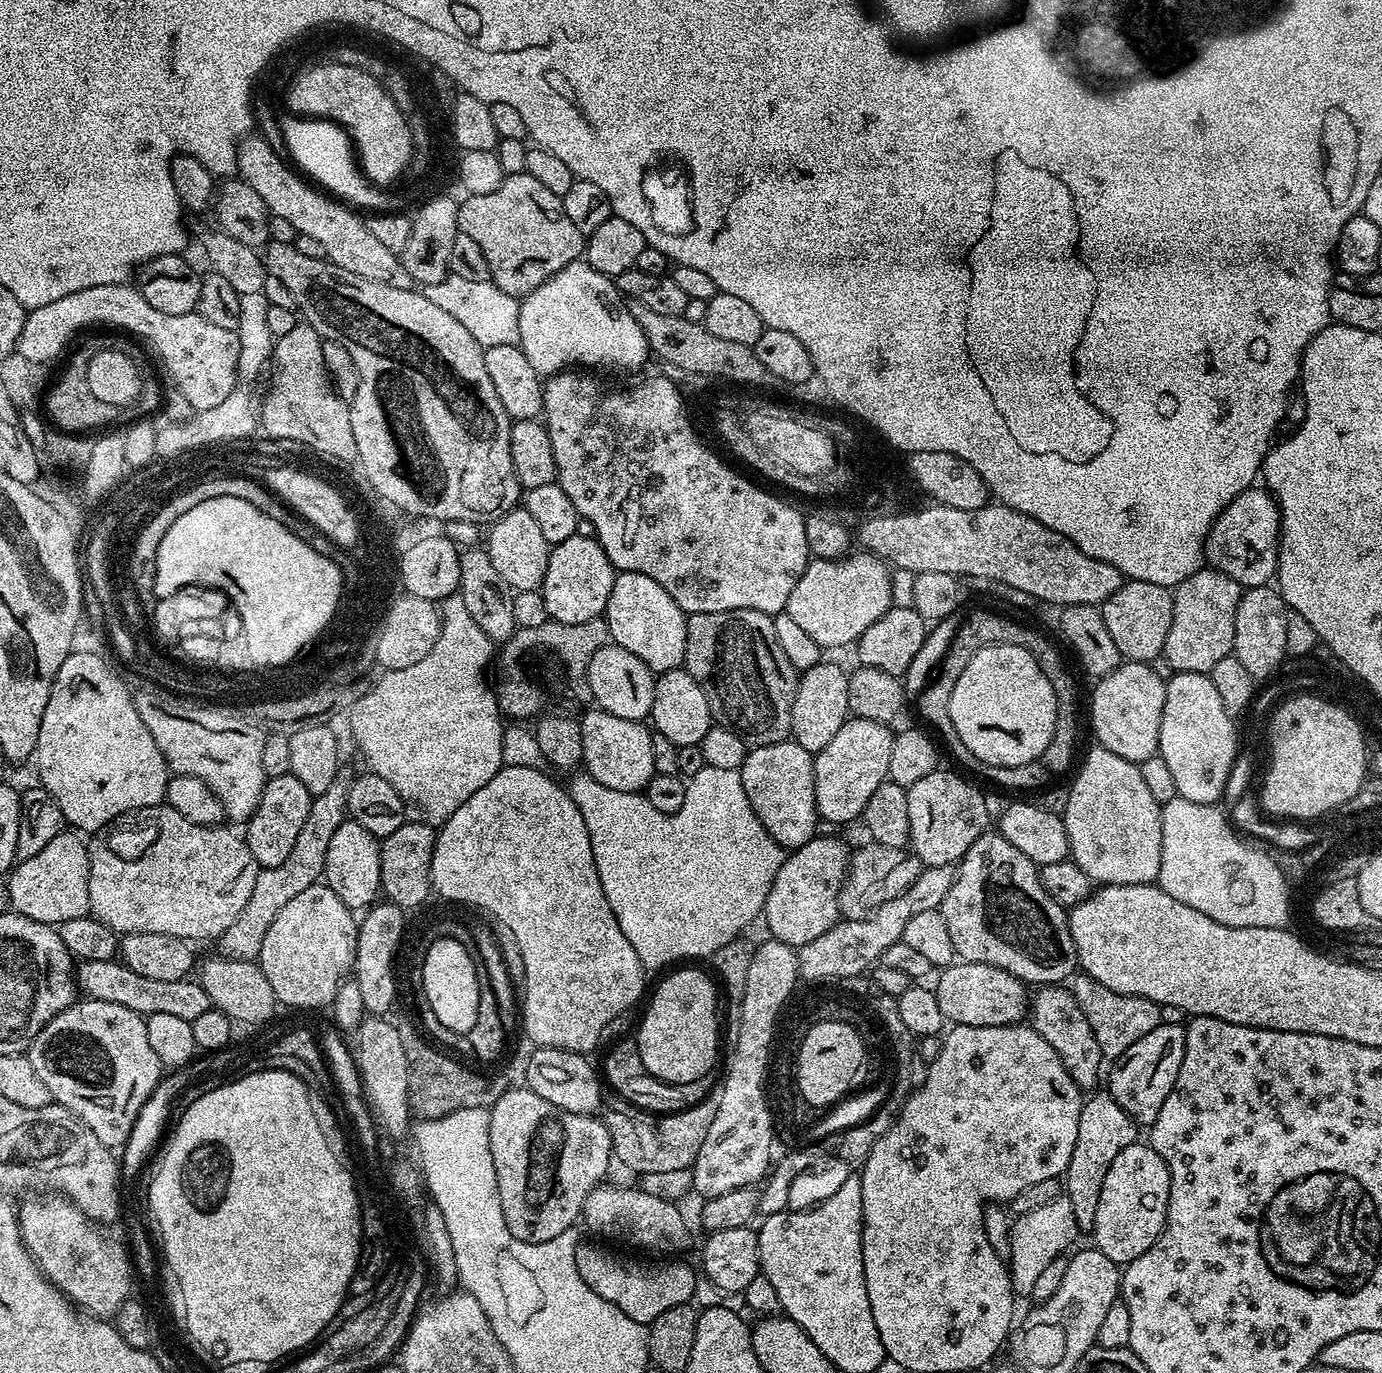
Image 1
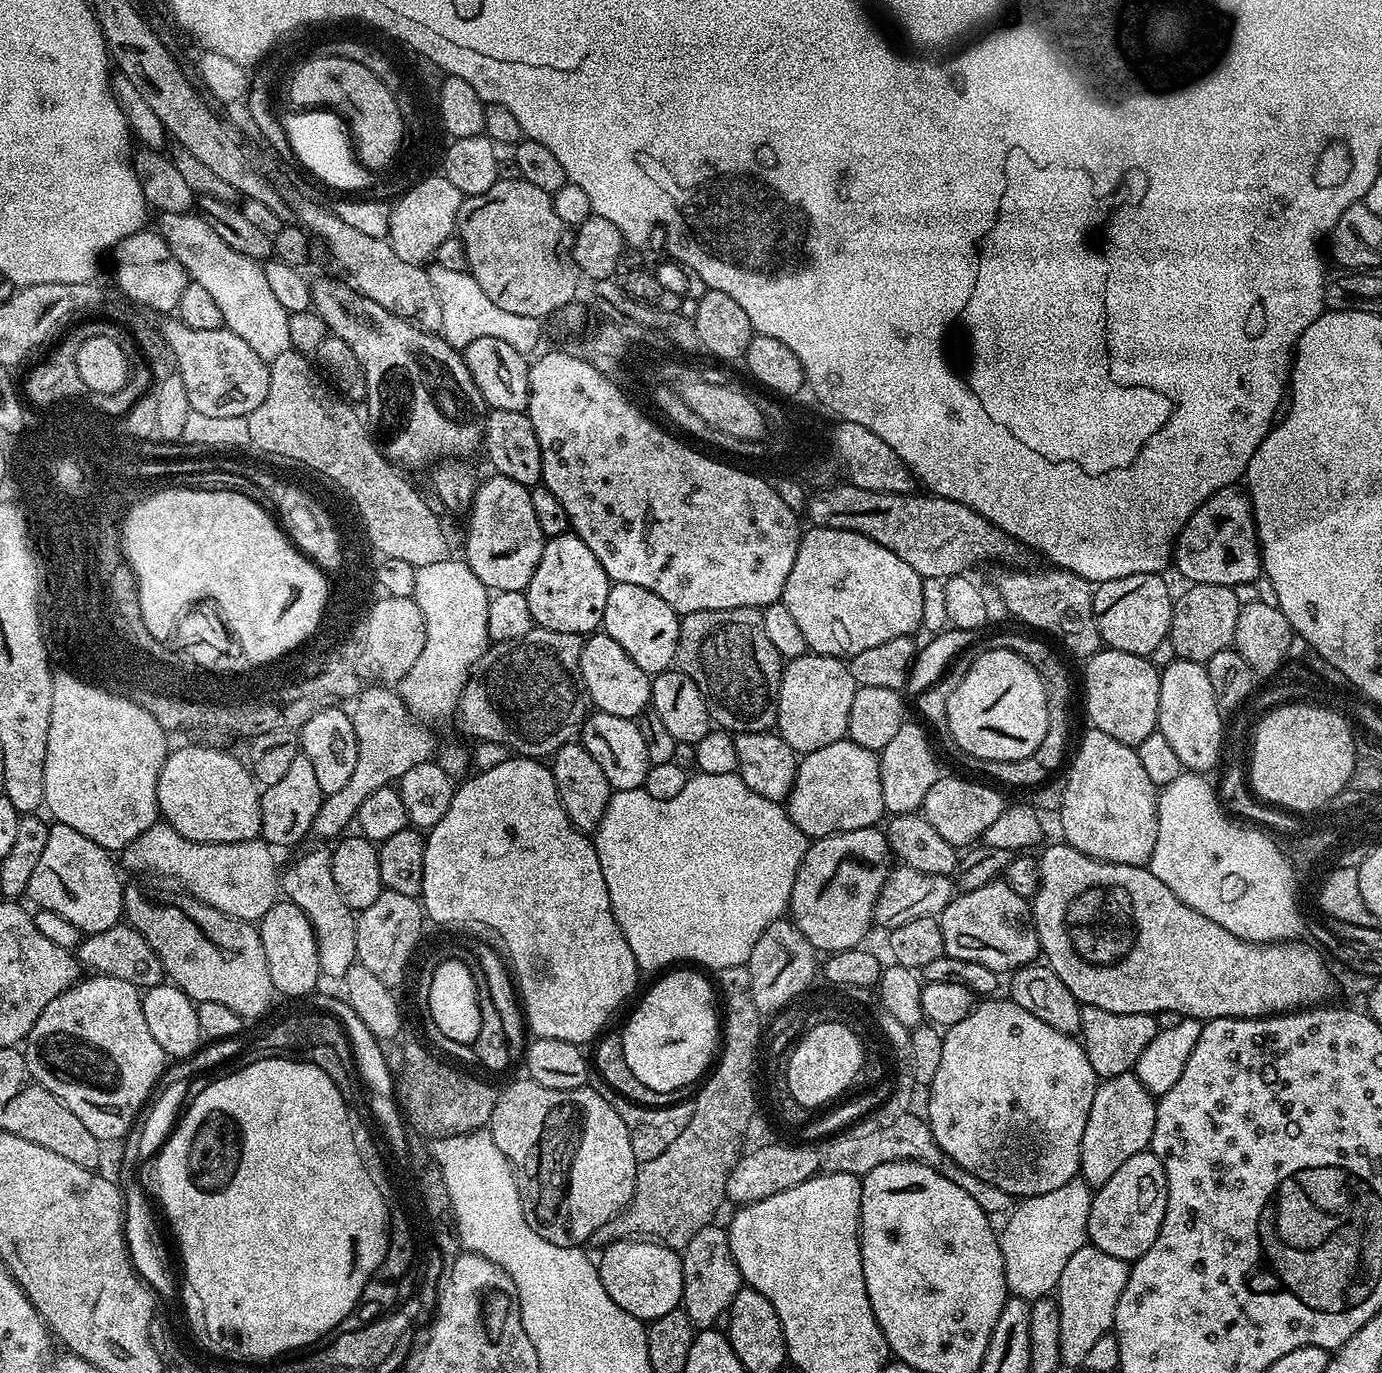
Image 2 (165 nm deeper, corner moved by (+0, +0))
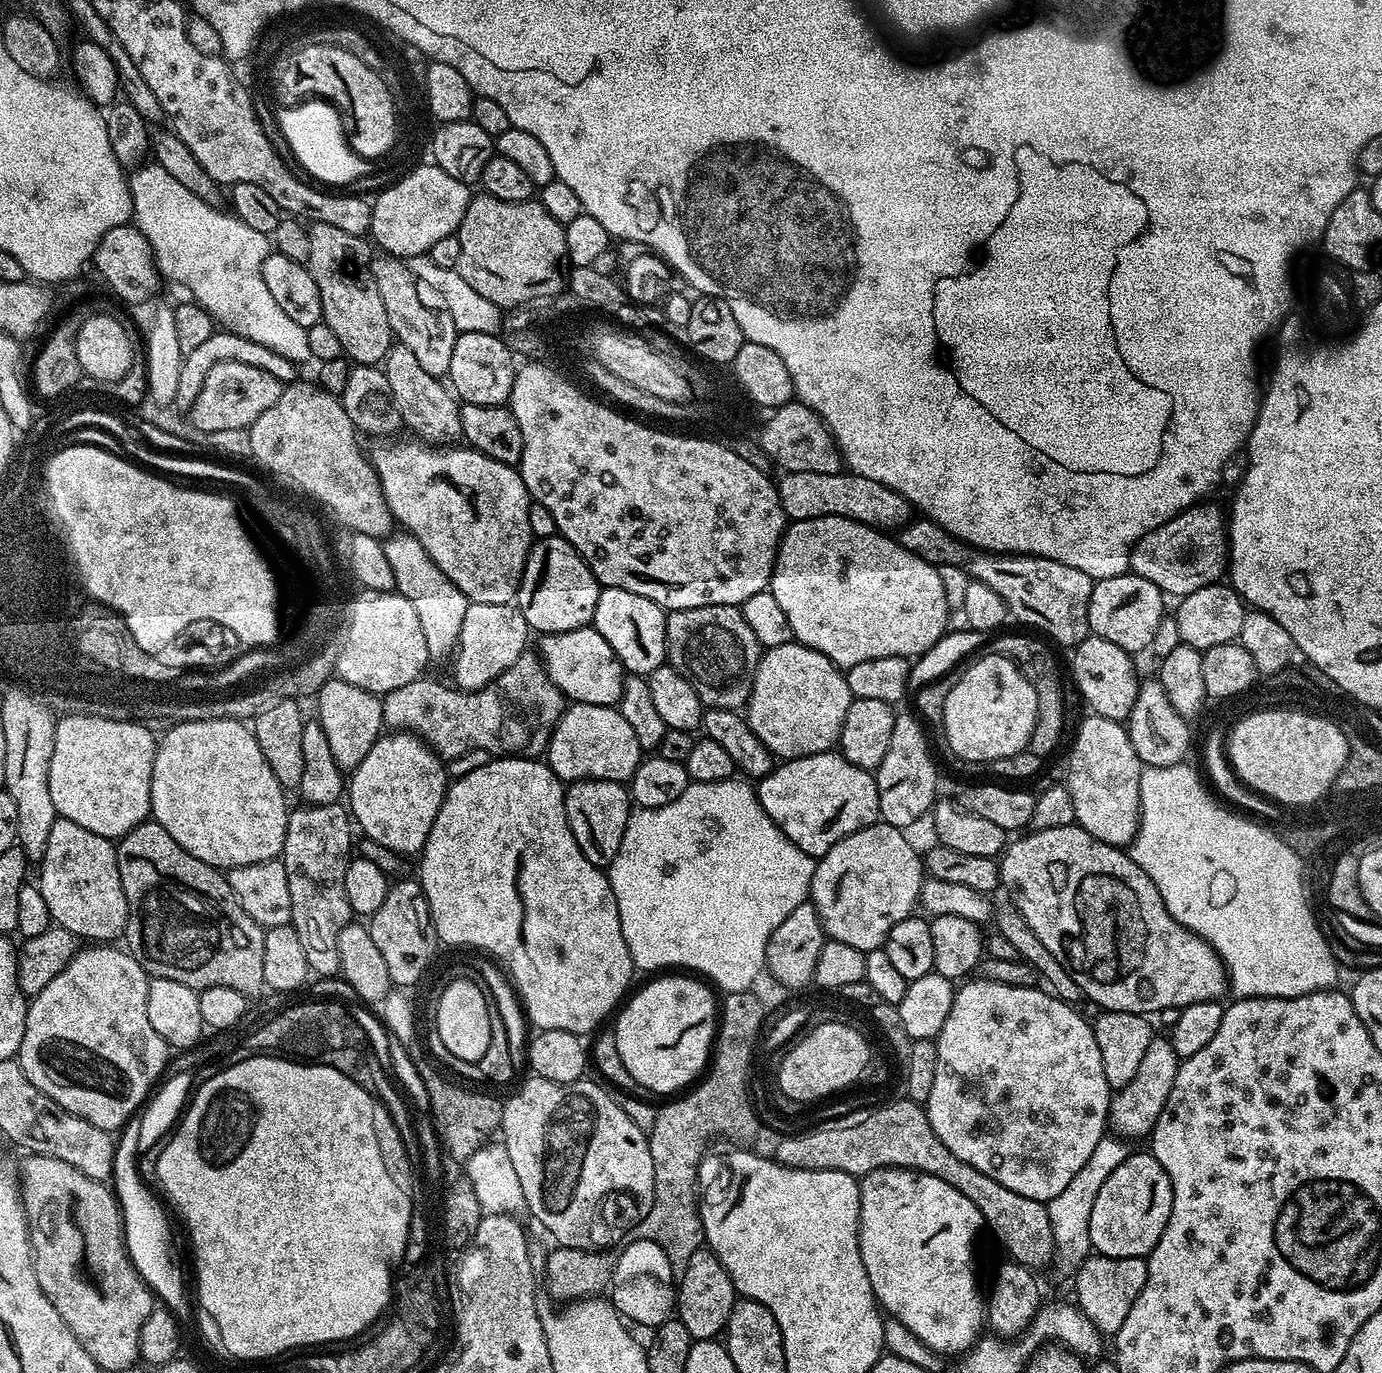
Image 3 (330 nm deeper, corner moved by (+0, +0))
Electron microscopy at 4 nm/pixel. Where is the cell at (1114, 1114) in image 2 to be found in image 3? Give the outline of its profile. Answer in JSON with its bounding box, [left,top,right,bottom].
[1108,1036,1180,1137]

